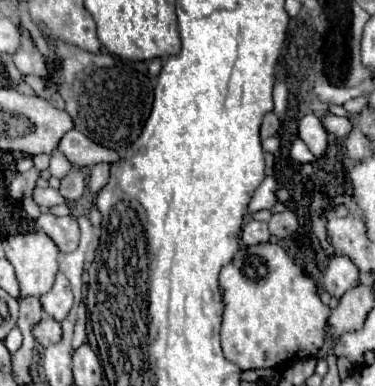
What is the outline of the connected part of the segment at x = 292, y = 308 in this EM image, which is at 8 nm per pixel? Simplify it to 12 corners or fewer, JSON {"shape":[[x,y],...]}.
{"shape":[[282,246],[220,272],[222,350],[238,368],[320,352],[330,308]]}

